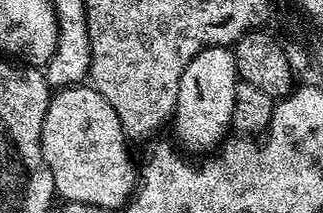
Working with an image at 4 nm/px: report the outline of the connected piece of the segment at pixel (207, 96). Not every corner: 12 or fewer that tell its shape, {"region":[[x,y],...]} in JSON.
{"region":[[213,44],[186,66],[174,113],[186,147],[229,135],[236,53]]}

